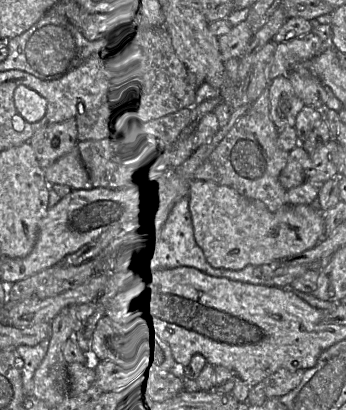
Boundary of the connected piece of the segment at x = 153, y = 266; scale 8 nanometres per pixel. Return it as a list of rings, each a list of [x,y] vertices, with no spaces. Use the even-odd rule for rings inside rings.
[[[187,196],[179,199],[165,213],[148,244],[146,252],[142,254],[142,259],[137,261],[133,268],[130,269],[130,280],[140,280],[158,270],[174,269],[181,266],[194,267],[214,277],[227,278],[233,281],[240,281],[255,285],[263,284],[266,286],[274,286],[270,284],[269,278],[255,277],[253,275],[255,266],[253,265],[247,265],[241,270],[229,270],[223,268],[214,268],[207,262],[203,251],[196,244],[194,239]]]

